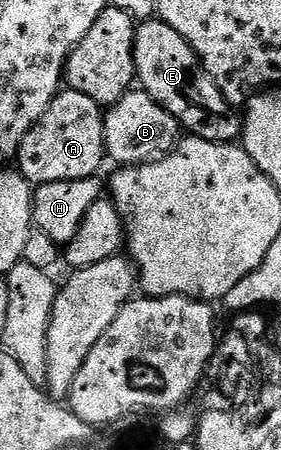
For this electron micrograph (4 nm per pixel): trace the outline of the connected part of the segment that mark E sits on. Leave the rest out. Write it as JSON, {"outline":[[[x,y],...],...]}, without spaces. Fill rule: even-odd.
{"outline":[[[151,18],[137,26],[134,37],[134,65],[139,86],[150,98],[158,101],[162,109],[169,111],[189,136],[205,139],[211,143],[236,143],[242,135],[241,116],[231,103],[224,100],[224,94],[218,89],[216,82],[201,68],[200,60],[190,49],[188,42],[177,31],[161,23],[159,18]]]}

